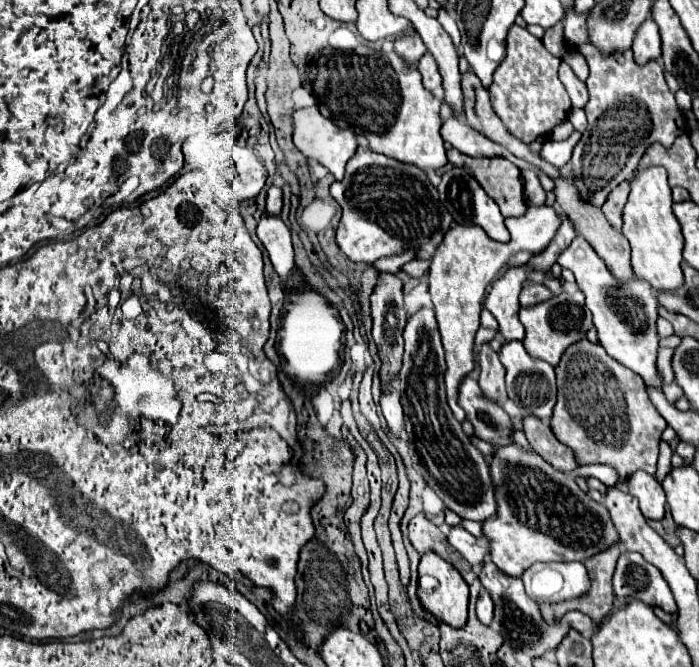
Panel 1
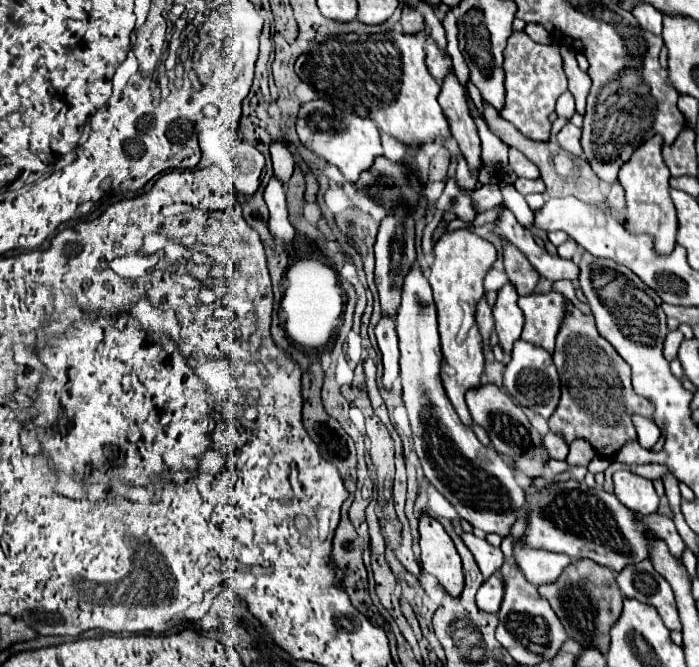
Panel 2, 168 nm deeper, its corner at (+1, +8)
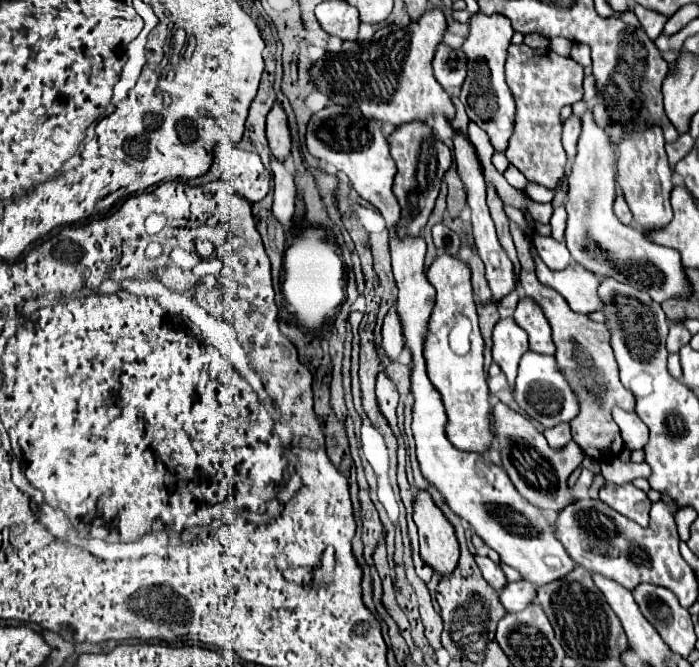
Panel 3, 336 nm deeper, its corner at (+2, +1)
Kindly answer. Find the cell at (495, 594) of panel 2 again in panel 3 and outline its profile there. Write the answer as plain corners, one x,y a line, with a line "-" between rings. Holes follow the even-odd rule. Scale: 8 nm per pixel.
527,581
507,583
499,593
499,601
505,607
505,611
521,611
533,599
535,599
535,587

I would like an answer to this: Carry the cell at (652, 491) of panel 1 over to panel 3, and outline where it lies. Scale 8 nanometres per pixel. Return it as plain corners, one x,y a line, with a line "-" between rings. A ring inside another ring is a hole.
607,483
599,491
599,499
619,511
621,515
633,519
635,523
647,527
649,523
649,511
651,511
651,501
645,491
637,489
633,483

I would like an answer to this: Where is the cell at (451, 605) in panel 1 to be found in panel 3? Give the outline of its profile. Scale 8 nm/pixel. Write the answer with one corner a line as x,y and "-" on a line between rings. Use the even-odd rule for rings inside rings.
419,491
415,497
413,521
419,529
421,559
439,575
451,575
459,561
459,543
453,525
435,507
433,499

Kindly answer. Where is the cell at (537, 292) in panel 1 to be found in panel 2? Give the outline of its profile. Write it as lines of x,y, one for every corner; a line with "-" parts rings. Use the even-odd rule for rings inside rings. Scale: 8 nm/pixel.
502,238
502,248
504,248
504,270
510,284
516,288
520,296
530,294
540,280
538,272
532,268
528,258
516,246
508,244
508,240
504,238

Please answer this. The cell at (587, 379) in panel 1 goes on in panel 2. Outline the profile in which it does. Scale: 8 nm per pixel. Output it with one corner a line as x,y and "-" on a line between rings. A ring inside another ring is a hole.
566,300
566,316
560,324
554,350
554,366
558,368
562,380
562,398
548,420
550,430
564,436
566,442
582,438
592,444
592,448
604,456
614,458
614,454
630,440
636,440
636,430
632,424
632,414
652,416
652,404
632,392
630,368
616,356
616,350
608,340
596,332
596,322
592,312
584,314
574,304

